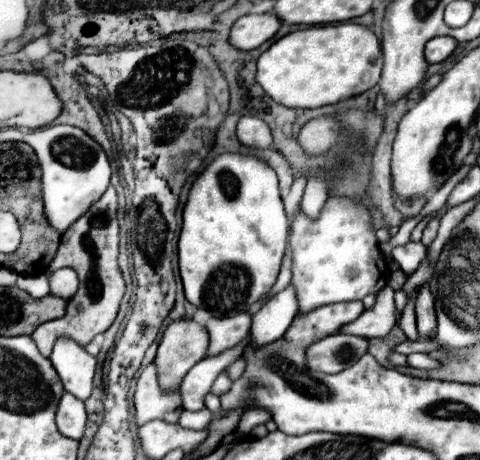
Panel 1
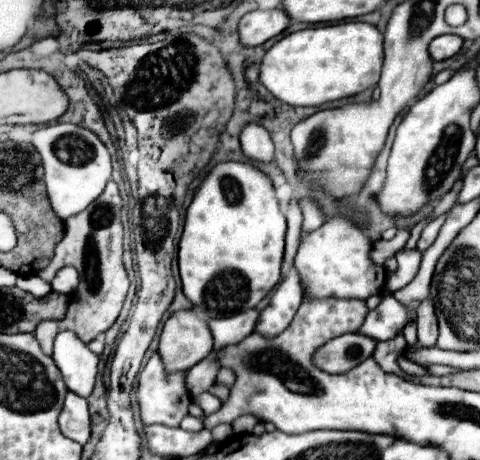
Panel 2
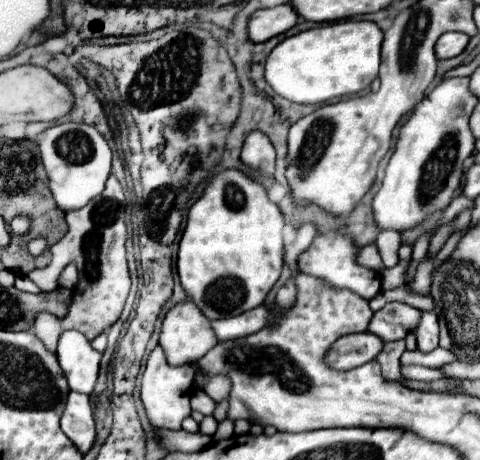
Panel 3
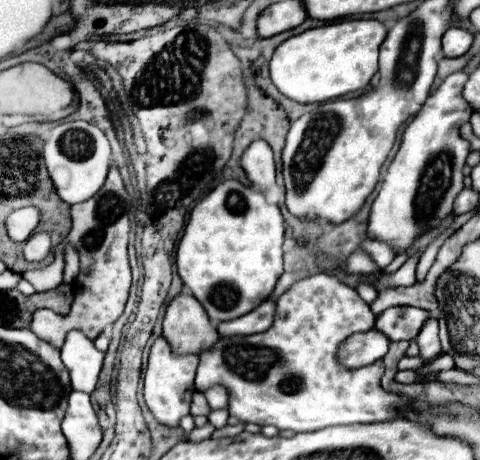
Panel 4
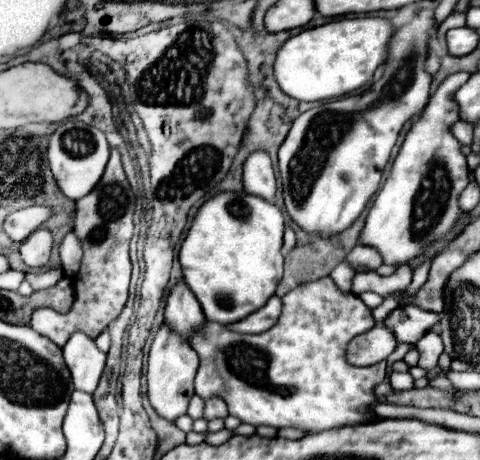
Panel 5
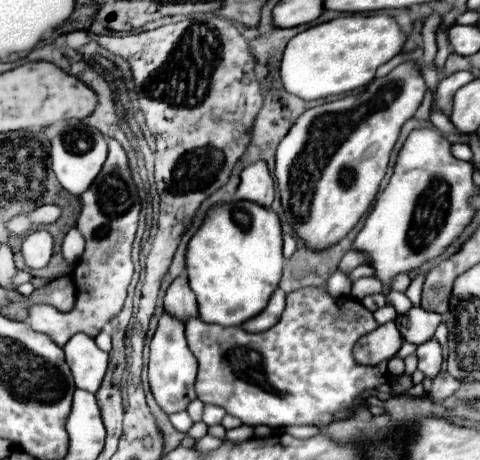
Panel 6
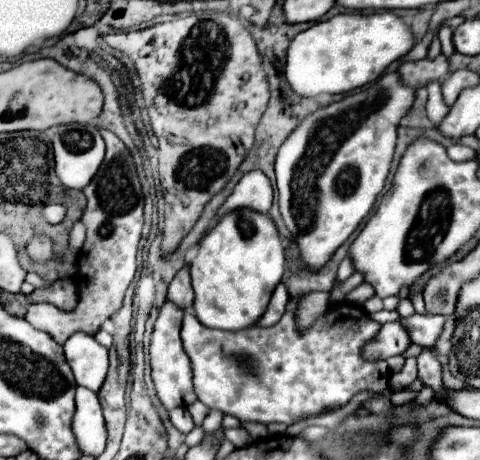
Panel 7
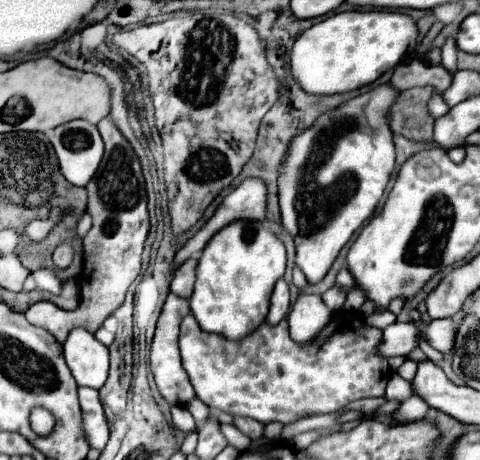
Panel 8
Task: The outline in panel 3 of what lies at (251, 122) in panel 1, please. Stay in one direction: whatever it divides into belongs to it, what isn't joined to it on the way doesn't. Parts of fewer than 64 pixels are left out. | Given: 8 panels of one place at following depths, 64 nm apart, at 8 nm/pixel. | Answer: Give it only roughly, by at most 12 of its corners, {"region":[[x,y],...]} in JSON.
{"region":[[252,132],[242,162],[262,176],[274,176],[274,148]]}

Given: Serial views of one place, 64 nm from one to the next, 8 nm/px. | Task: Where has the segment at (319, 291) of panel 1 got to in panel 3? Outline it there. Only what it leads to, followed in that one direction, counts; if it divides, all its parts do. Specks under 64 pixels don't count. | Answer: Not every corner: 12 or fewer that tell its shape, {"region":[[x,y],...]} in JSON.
{"region":[[336,232],[316,236],[298,258],[320,276],[372,300],[380,274],[356,264],[358,248]]}

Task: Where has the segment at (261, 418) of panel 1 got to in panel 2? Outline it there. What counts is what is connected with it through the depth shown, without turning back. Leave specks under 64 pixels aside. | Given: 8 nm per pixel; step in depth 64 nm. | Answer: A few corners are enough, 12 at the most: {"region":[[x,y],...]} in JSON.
{"region":[[242,416],[232,426],[236,426],[234,432],[252,432],[258,420],[252,416]]}

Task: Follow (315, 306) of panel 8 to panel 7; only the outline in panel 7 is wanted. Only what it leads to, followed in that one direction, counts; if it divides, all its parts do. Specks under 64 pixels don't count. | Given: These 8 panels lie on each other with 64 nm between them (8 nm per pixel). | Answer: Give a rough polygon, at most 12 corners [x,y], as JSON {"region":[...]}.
{"region":[[324,292],[302,296],[296,304],[300,330],[312,326],[324,314]]}

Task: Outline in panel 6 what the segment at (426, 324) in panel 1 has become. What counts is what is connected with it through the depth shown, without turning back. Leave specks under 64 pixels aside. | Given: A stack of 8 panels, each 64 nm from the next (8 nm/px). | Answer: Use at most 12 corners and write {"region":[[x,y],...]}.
{"region":[[436,340],[418,346],[418,370],[436,378],[442,350]]}

